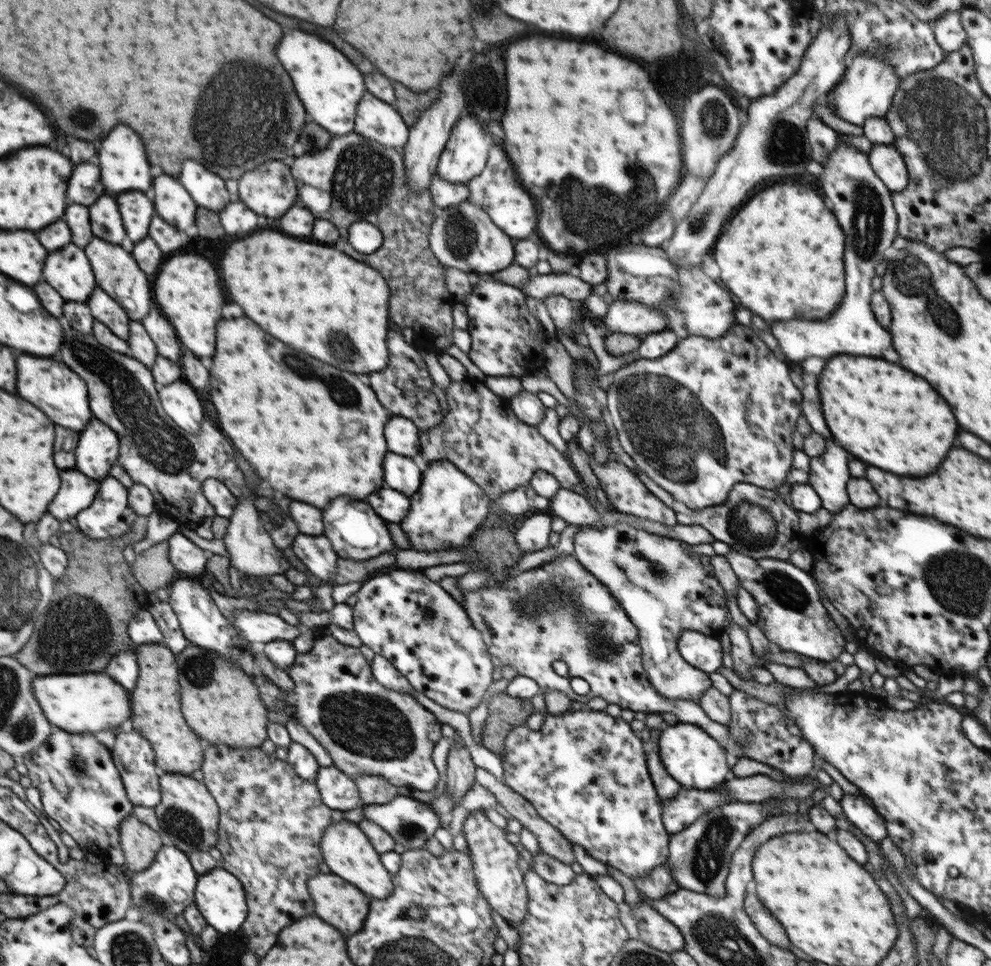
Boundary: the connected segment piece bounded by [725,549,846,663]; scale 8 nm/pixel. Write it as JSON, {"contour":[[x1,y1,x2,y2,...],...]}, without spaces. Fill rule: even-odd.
{"contour":[[733,549,725,556,736,573,740,584,744,590,748,590,758,604,757,626,770,641,773,649,794,652,810,659,823,661,826,663,834,662,838,656,845,651,845,639,842,632,836,626,828,611,823,607,814,583,814,577,810,572,802,570,790,561,781,561,773,558,755,559,744,555]]}

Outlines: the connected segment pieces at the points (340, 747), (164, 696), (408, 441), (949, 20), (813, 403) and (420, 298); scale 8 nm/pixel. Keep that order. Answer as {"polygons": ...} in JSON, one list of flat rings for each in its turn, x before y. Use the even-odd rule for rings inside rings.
{"polygons":[[[324,633,315,639,310,651,297,652,292,667,288,667,286,671,294,682,294,691,290,693,282,692,280,687,264,675,253,676,262,704,267,709,272,709,283,696,284,702,294,706,296,710,293,717,328,751,335,768,351,779,371,775,384,778,394,787,405,786,410,790,424,792,434,790,439,775,432,754,441,738,441,724,432,712,418,703,412,695,388,689,378,682,374,678,371,663,358,647,341,644,333,635]],[[146,644,136,647,138,666,141,667,137,685,130,693,133,716,130,716,133,730,144,735,156,752,156,764,166,773,191,774,204,764,204,748,200,748,198,736,188,728,182,718,181,686,176,678,176,658,165,644]],[[390,416,384,428,388,450,394,454,412,457,419,454,419,428,404,416]],[[946,11,940,15,934,21,933,34,936,42,946,53,962,48,962,45,967,42,967,34,958,11]],[[802,372,804,387,801,390,802,413,806,417,812,430,824,438,830,438,832,434,826,428,824,416,822,416,822,408,820,408,820,394,818,394,818,378,814,374]],[[356,131,331,135,331,138,326,150,306,153,306,156,294,159,291,167,294,182,298,187,306,184,330,194,332,202,322,218,340,228,342,244,338,250,366,264,374,264,374,270,386,279,390,286,390,320,402,330,410,328,420,331,435,343,440,352,444,352,454,344,452,307,456,299,446,289,444,266,440,265,428,242,428,232,438,206,434,204,428,189,412,193,406,185,408,177,404,172,400,149,385,147],[360,220,370,222,381,230,382,245,373,253,360,254,346,242,348,226]]]}

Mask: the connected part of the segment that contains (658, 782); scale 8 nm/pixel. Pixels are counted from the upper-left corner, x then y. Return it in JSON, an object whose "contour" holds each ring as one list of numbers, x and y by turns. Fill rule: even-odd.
{"contour":[[648,729,651,734,650,744,647,747,647,765,649,766,650,777,659,798,661,800,670,800,670,798,674,798,683,787,678,785,678,782,675,782,674,778,671,778,666,773,660,761,657,745,661,730]]}

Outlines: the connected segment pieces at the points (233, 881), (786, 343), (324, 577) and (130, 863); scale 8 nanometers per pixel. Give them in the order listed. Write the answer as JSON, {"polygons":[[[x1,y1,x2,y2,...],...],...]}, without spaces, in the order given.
{"polygons":[[[220,865,201,877,195,905,207,924,224,935,237,935,248,912,240,880]],[[838,140,826,163,821,163,824,194,832,200,832,212,846,234,844,250,844,270,846,270,846,294,842,304,826,320,780,320,772,322,770,330,792,366,818,356,826,358,830,354,858,354,858,356,882,356,882,352,892,346,892,334,880,326,871,308,874,288,872,279,876,276,876,266,883,262,886,248,900,236,897,230,898,216,893,207,892,192,876,176,866,153,851,144]],[[298,534,292,550,296,558,308,568,308,572,318,578,322,585,328,584,336,576,338,568,338,553,335,551,326,536,306,536]],[[130,815,121,823,120,847,126,866,137,873,150,868,162,848,162,840,158,832]]]}

